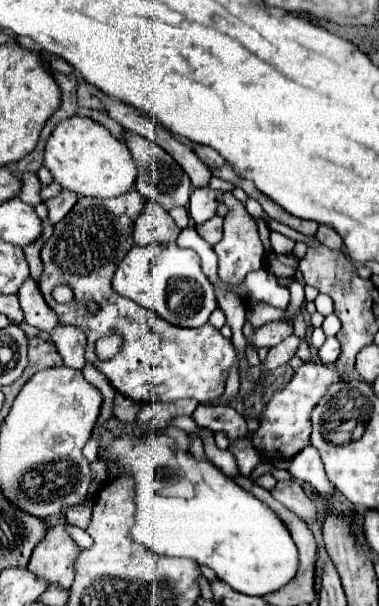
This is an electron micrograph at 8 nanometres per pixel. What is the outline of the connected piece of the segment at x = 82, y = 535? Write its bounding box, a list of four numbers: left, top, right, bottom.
[67,524,93,550]

